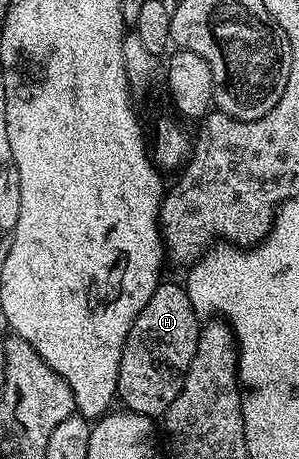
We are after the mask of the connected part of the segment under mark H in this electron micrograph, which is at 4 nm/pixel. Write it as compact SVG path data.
M162 283L157 286L151 299L147 299L147 307L143 307L143 311L139 311L133 320L121 349L117 397L128 412L154 419L164 418L183 387L187 367L191 367L191 359L195 355L201 326L199 314L195 307L191 307L184 284Z

